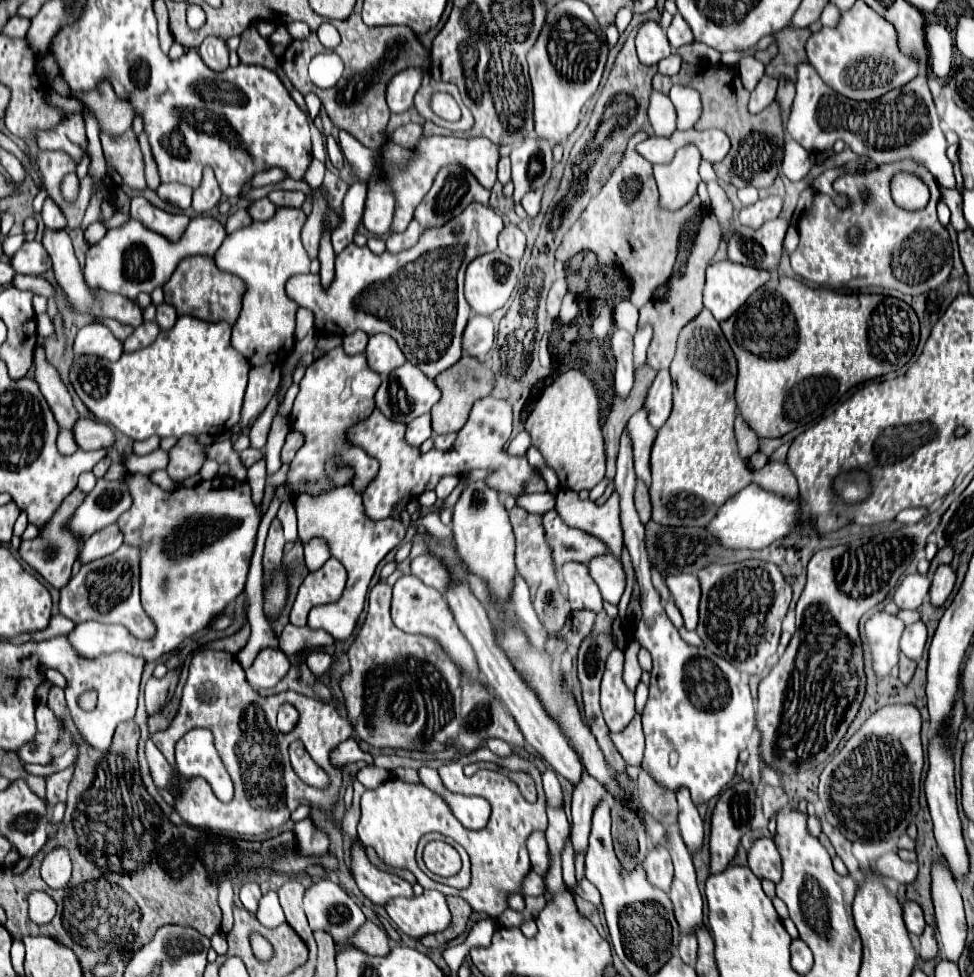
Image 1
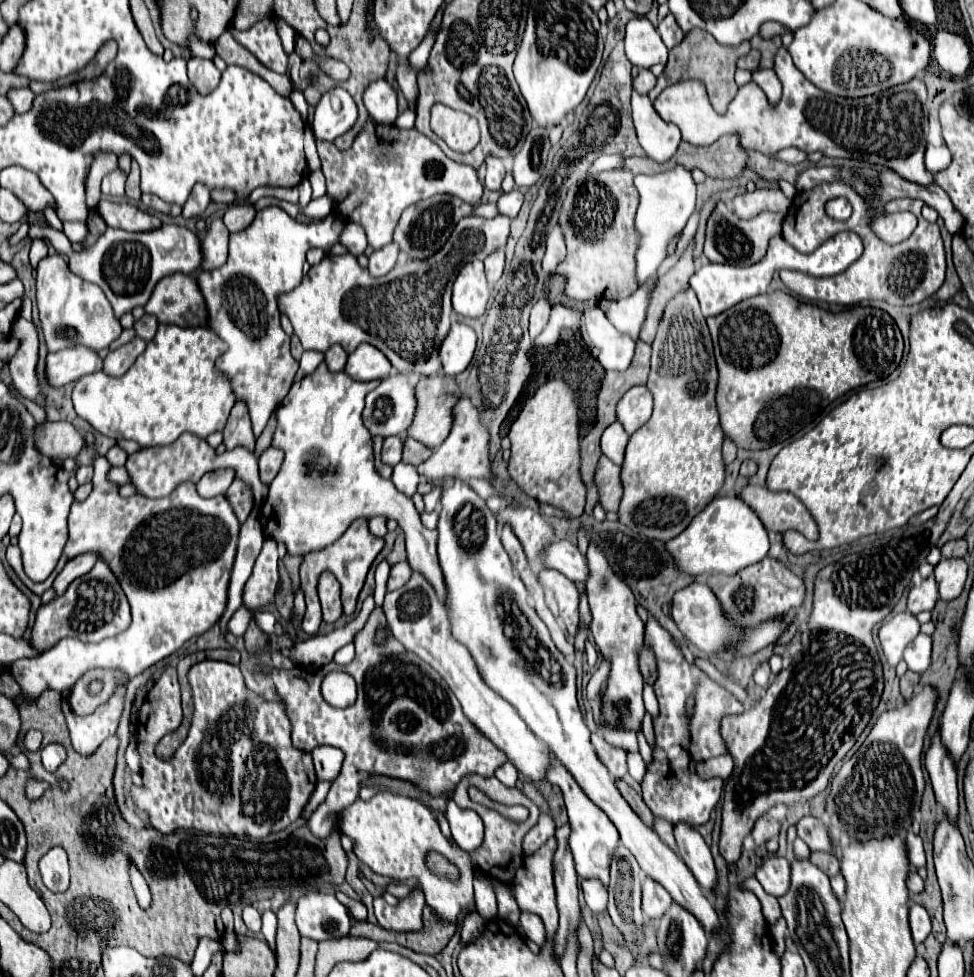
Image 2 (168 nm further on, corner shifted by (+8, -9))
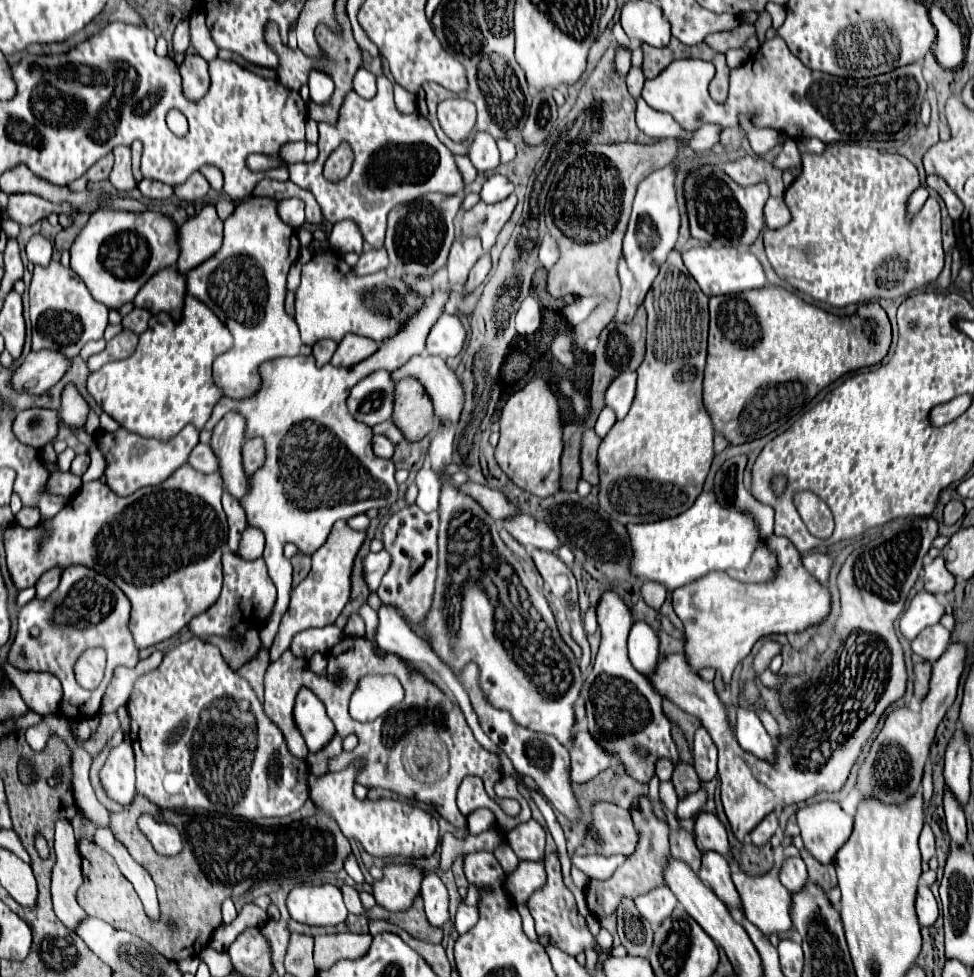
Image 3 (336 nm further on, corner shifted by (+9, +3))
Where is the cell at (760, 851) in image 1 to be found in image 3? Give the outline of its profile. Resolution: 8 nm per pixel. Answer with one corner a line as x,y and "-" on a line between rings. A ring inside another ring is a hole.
788,858
788,860
784,860
782,872
780,872
780,882
784,882
784,886
792,894
804,890
806,884
808,884
808,872
806,872
804,860
802,858

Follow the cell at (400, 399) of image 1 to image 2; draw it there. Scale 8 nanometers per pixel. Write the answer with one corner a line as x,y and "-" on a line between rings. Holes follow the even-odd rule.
405,374
381,380
365,398
363,422
373,436
397,436
405,432
417,412
415,386

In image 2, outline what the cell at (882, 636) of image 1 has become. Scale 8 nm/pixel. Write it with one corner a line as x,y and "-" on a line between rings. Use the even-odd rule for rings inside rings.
903,612
895,614
893,618
885,620
879,630
877,638
883,648
883,656
889,666
897,666
901,662
901,654
905,646
919,634
919,622
915,620
913,614

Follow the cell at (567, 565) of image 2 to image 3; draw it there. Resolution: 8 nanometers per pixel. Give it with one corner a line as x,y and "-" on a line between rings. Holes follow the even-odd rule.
514,514
512,518
506,518
502,526
526,548
540,548
554,552
560,546
560,540
544,522
532,518
530,514

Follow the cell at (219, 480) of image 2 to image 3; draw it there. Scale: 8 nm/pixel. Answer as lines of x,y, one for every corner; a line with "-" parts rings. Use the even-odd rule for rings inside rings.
198,444
188,456
188,464
204,474
216,472
216,456
212,454
212,448
208,444

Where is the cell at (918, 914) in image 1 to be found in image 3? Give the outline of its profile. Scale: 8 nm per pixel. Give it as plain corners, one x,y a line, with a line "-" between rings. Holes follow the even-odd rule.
918,886
916,914
918,914
920,926
932,926
932,922
936,922
936,918
938,918
938,904
928,886

